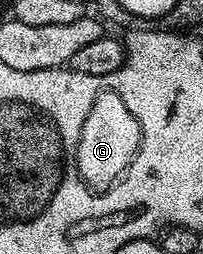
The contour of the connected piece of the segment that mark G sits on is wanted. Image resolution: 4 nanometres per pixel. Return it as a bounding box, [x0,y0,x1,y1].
[76,88,141,191]

